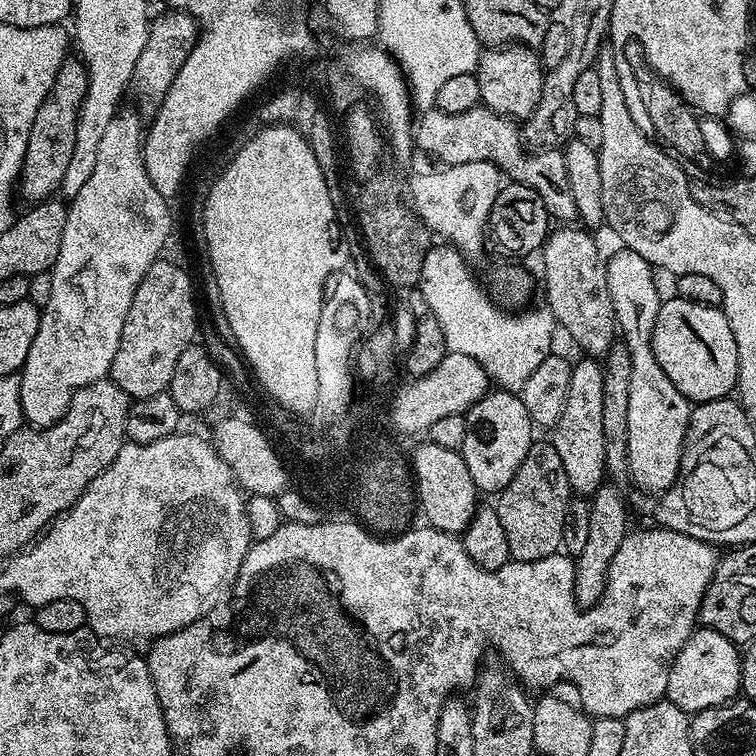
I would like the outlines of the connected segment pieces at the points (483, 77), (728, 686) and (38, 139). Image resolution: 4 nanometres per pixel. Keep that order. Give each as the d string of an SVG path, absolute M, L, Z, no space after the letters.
M523 46L489 47L481 51L474 75L478 78L483 107L517 122L527 120L538 106L538 98L542 98L542 82L546 71L545 65L540 65L536 55L535 51Z
M697 627L680 653L672 659L666 698L689 714L735 701L740 692L741 659L741 649L732 641L713 628Z
M76 58L65 59L54 78L54 86L50 86L50 94L46 94L42 106L38 106L38 114L30 130L24 167L18 177L19 195L21 192L28 202L43 202L59 189L62 174L66 174L66 166L74 154L80 107L86 98L87 89L88 71L83 64Z

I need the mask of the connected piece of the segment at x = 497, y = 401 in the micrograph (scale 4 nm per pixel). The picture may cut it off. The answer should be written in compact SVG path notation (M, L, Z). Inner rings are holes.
M489 390L477 404L473 404L464 416L466 438L462 455L470 478L474 478L481 493L499 494L512 481L514 474L528 458L528 451L534 442L534 425L526 406L519 395L507 390Z

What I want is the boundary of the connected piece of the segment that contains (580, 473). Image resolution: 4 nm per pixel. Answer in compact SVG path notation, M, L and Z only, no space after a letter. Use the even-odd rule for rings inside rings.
M580 358L580 361L572 364L566 406L550 436L550 443L558 450L558 458L562 458L569 489L580 498L591 498L606 480L602 434L603 373L601 361L596 358Z

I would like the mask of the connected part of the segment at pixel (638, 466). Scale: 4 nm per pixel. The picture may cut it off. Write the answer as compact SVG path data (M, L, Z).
M619 250L606 260L606 286L610 290L610 302L614 306L617 329L622 333L622 342L630 350L630 406L628 407L628 457L630 466L628 474L631 483L637 484L644 492L663 494L679 481L680 459L684 456L684 439L688 429L688 419L692 416L693 405L666 378L666 370L658 366L658 358L654 358L652 349L652 331L658 318L658 310L662 303L662 295L656 289L656 276L652 265L638 254L627 250Z

